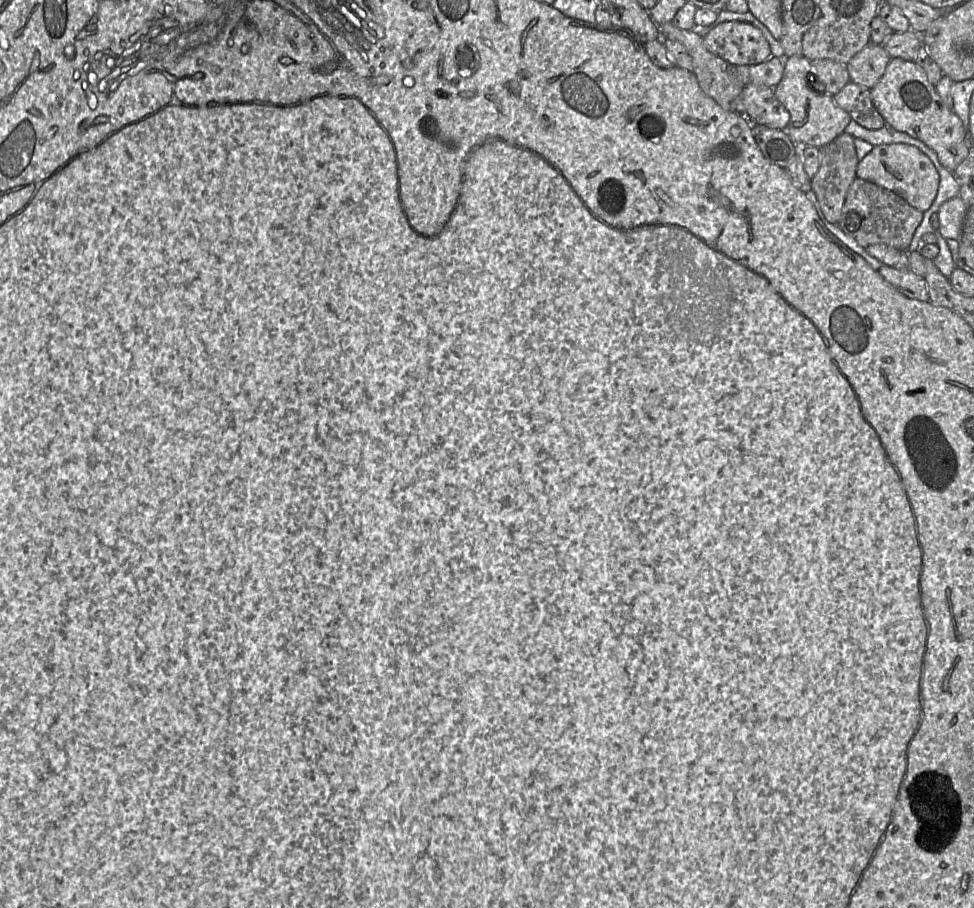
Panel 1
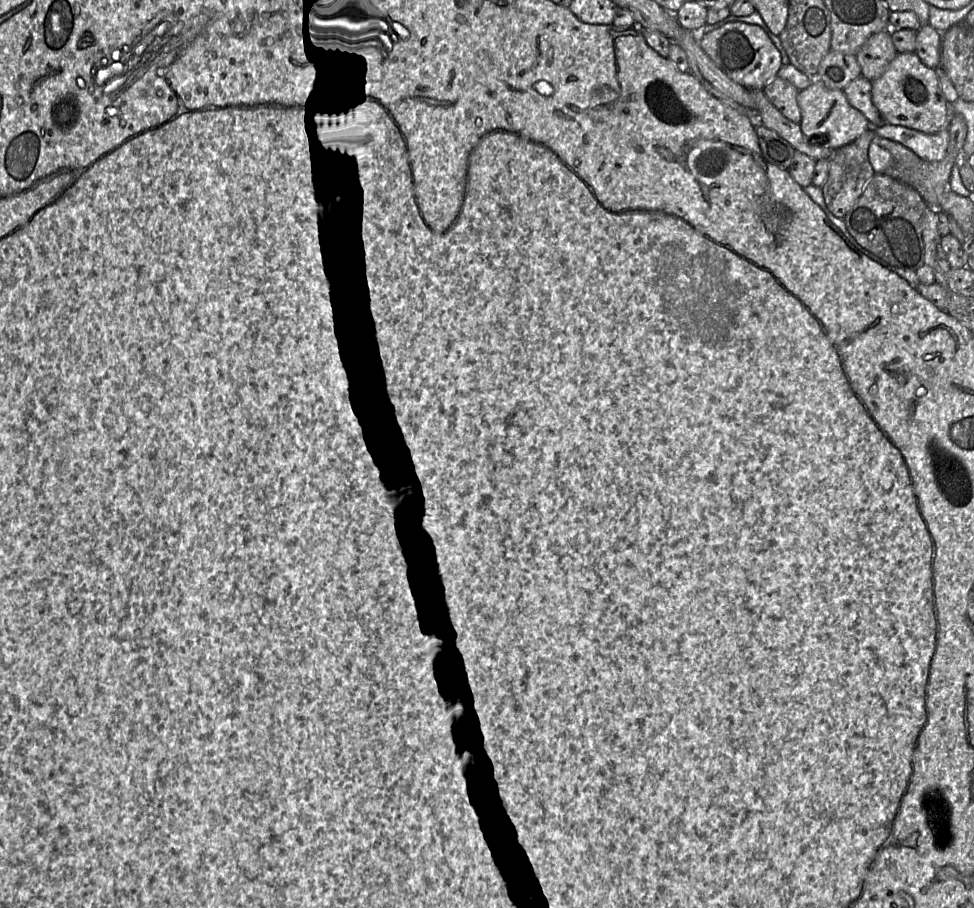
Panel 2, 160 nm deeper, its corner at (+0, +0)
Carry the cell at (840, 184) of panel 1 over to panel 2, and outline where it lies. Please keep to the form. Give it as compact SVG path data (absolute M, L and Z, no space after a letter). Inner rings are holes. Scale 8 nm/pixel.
M870 128L853 142L833 150L831 156L828 158L828 178L821 189L829 211L842 220L862 195L866 184L875 175L868 156L869 145L875 136L874 130Z

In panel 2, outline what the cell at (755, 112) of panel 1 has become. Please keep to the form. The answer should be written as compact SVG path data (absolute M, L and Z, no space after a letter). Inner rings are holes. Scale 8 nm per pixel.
M776 77L764 88L769 101L789 120L800 123L801 111L797 102L799 90L789 81Z

